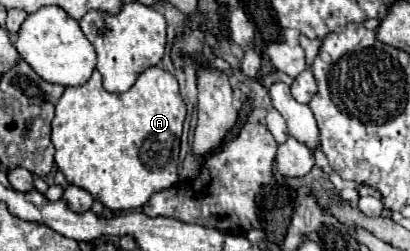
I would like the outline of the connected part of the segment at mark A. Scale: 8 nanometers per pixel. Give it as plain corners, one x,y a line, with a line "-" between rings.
148,67
140,77
138,81
132,85
130,91
126,93
108,93
104,91
102,87
102,77
98,71
92,73
90,81
84,83
84,85
78,85
78,87
66,87
66,91
62,93
62,97
58,99
56,103
56,115
52,119
52,143
56,147
56,155
54,155
54,161
58,165
58,169
64,173
66,181
70,185
76,185
84,191
88,191
96,201
100,201
104,207
112,209
112,211
126,211
126,209
138,209
142,207
152,193
156,191
162,191
162,189
168,189
168,187
174,187
178,183
178,151
180,151
180,135
182,135
182,123
184,123
184,117
186,117
186,105
180,97
180,91
178,91
178,81
164,69
160,67

